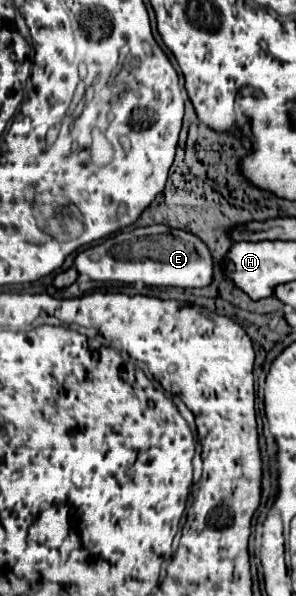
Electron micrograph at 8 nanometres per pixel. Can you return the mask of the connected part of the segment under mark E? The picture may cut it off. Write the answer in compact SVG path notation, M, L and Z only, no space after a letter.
M163 224L119 232L79 252L73 260L79 276L89 276L95 282L143 282L147 286L179 286L203 288L211 282L213 260L207 246L193 234L173 230Z

